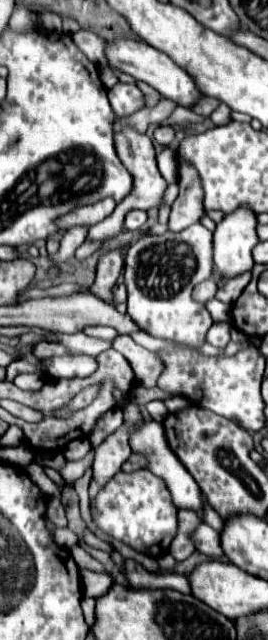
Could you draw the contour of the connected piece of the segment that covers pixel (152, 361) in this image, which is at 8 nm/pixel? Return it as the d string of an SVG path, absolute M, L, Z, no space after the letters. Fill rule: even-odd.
M118 335L112 341L112 349L116 349L118 353L122 353L128 359L128 363L132 365L132 369L136 373L136 381L140 385L146 388L156 386L160 373L164 371L164 361L156 353L140 347L128 335Z

